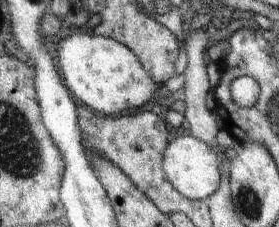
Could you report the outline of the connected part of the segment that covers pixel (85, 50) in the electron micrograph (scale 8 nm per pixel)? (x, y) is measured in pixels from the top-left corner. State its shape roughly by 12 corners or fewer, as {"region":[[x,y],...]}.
{"region":[[75,33],[54,47],[66,88],[103,114],[159,86],[123,44]]}

